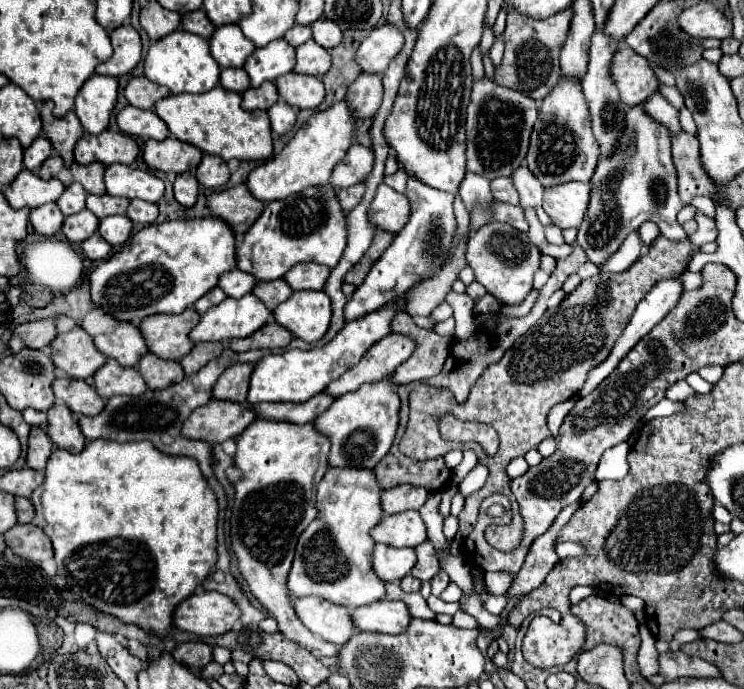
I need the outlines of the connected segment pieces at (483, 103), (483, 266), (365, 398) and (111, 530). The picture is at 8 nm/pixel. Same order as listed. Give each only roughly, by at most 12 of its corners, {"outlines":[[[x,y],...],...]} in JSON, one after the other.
{"outlines":[[[474,81],[468,171],[488,179],[524,165],[538,101]],[[508,223],[480,227],[466,261],[500,305],[532,289],[540,249]],[[390,375],[344,393],[314,423],[332,467],[372,469],[392,447]],[[150,441],[54,449],[58,575],[166,637],[218,561],[218,499]]]}

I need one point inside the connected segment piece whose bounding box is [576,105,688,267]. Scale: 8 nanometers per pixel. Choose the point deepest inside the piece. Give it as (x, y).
(638, 183)

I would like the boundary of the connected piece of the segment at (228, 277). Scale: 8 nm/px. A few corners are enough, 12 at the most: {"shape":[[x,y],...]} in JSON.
{"shape":[[240,269],[220,275],[218,285],[228,297],[252,293],[256,281]]}

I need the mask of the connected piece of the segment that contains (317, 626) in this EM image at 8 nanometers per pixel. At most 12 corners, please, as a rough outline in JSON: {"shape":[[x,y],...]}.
{"shape":[[300,597],[302,623],[324,641],[344,645],[358,633],[350,609]]}

